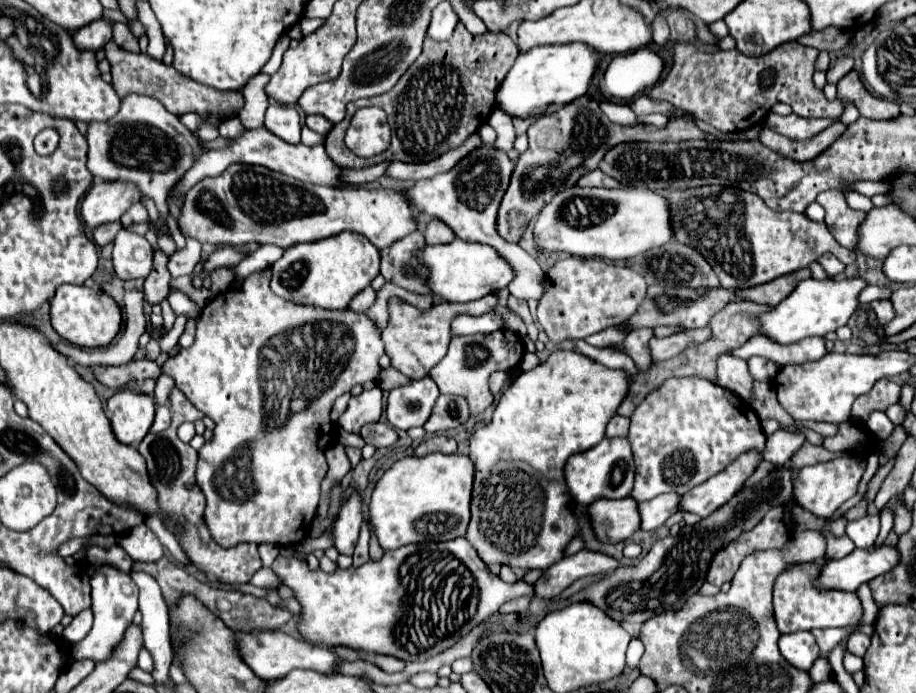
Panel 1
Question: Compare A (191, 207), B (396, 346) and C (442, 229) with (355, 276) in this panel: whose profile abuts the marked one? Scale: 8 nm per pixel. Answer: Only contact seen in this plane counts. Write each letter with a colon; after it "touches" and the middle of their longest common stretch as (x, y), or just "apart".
A: touches (338, 234)
B: apart
C: apart

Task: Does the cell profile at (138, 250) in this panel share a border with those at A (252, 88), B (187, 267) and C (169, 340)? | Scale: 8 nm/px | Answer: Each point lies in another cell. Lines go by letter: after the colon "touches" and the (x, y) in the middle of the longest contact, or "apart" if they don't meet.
A: apart
B: apart
C: apart

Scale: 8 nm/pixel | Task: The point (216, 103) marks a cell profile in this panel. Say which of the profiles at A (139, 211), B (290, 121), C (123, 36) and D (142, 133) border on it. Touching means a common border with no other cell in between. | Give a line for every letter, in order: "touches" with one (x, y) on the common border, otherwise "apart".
A: apart
B: apart
C: touches (124, 48)
D: touches (153, 98)

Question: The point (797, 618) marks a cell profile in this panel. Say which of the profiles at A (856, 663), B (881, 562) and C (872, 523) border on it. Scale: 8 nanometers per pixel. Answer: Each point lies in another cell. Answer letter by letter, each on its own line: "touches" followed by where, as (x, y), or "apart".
A: apart
B: touches (830, 587)
C: apart

